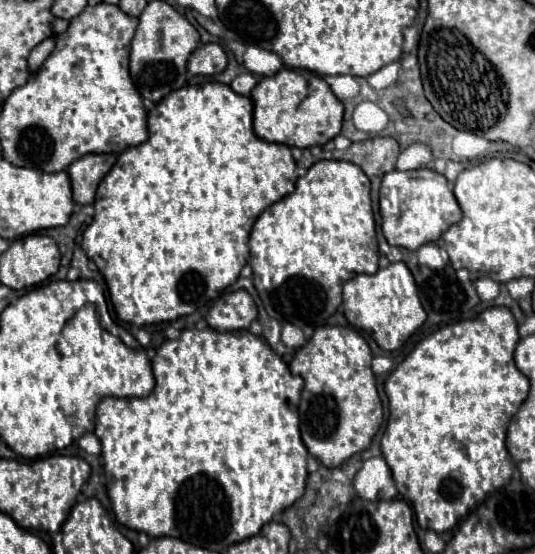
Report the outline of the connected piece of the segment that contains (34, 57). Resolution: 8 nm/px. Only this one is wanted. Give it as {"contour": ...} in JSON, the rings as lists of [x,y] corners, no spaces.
{"contour":[[[49,37],[45,41],[41,41],[29,55],[29,71],[37,71],[39,65],[47,59],[47,55],[55,49],[55,37]]]}

